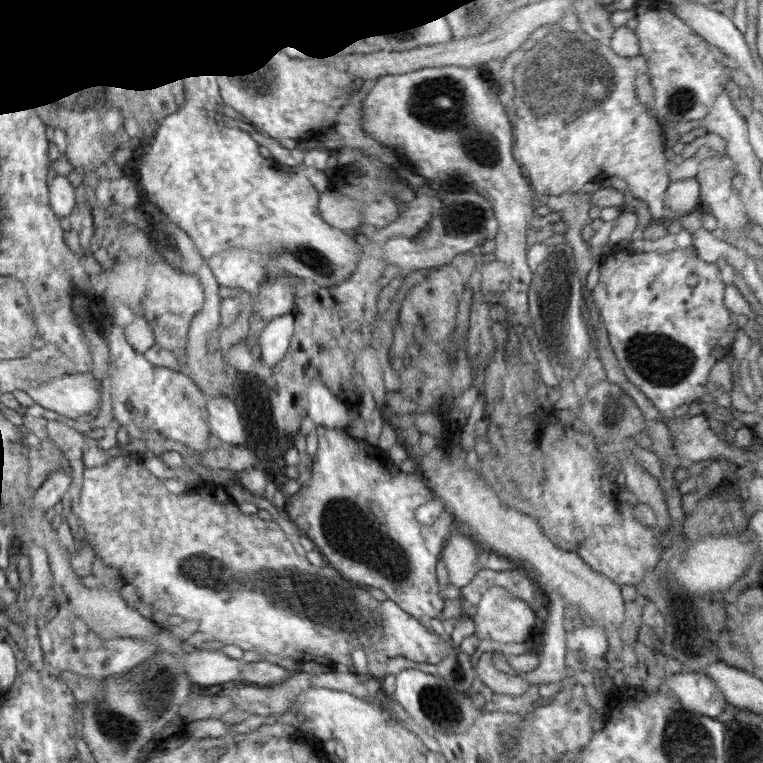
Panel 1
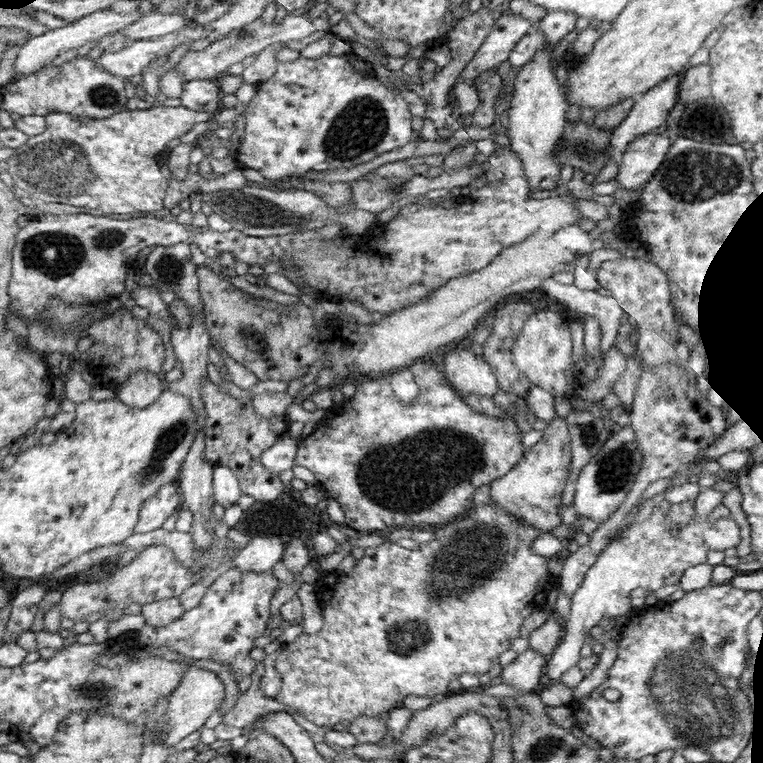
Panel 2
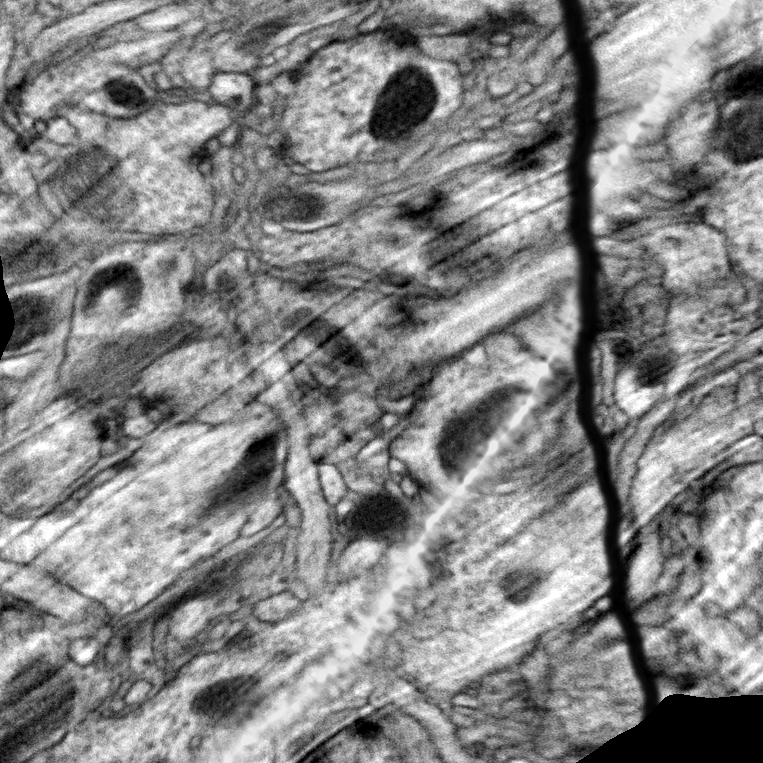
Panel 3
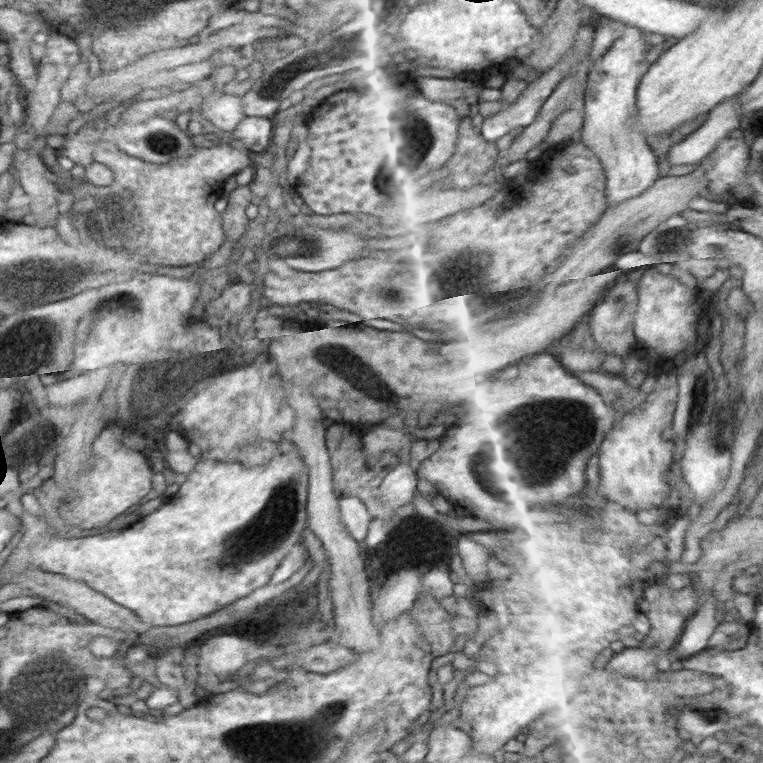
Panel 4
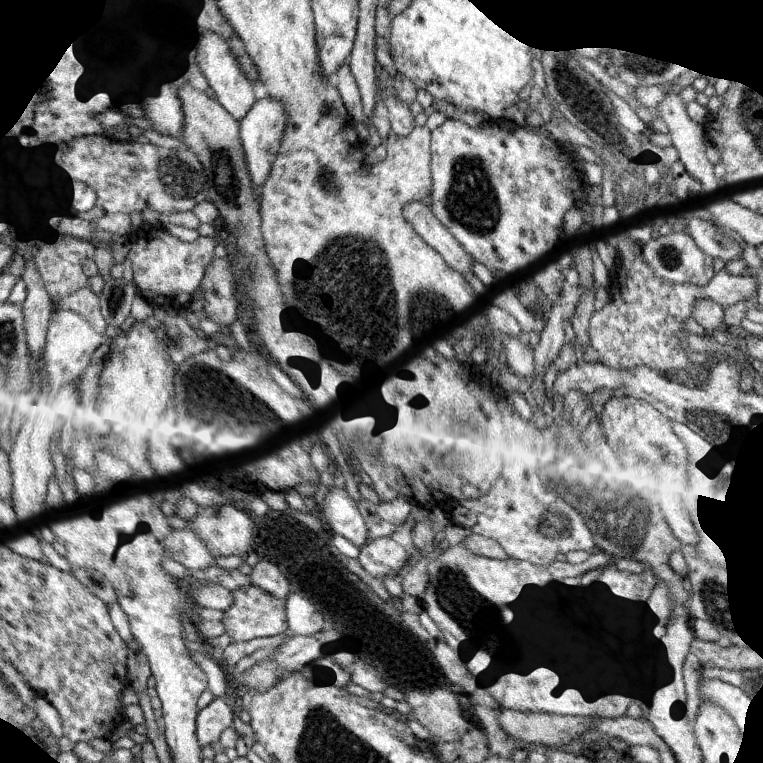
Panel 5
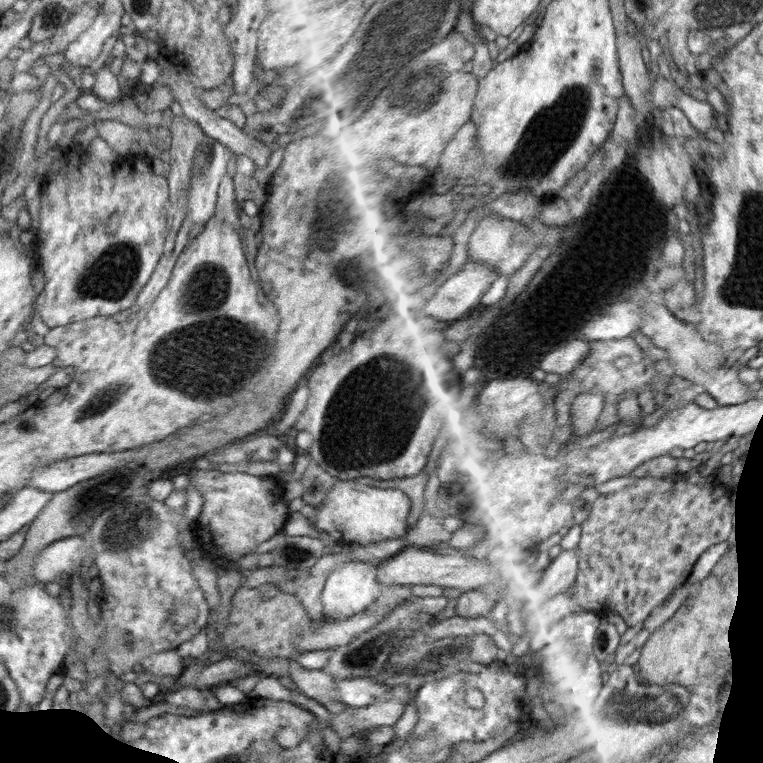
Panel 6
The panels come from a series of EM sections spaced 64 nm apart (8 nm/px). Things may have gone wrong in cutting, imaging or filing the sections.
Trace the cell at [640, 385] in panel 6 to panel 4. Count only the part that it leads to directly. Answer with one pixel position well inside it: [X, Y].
[435, 622]

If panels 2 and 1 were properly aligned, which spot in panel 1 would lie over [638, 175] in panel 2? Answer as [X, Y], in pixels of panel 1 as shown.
[674, 694]

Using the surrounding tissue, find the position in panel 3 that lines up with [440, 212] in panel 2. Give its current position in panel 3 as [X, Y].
[503, 180]

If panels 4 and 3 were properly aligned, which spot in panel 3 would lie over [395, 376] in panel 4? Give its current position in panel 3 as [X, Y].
[363, 338]

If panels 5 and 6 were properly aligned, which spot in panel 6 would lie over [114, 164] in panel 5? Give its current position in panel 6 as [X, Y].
[132, 587]

